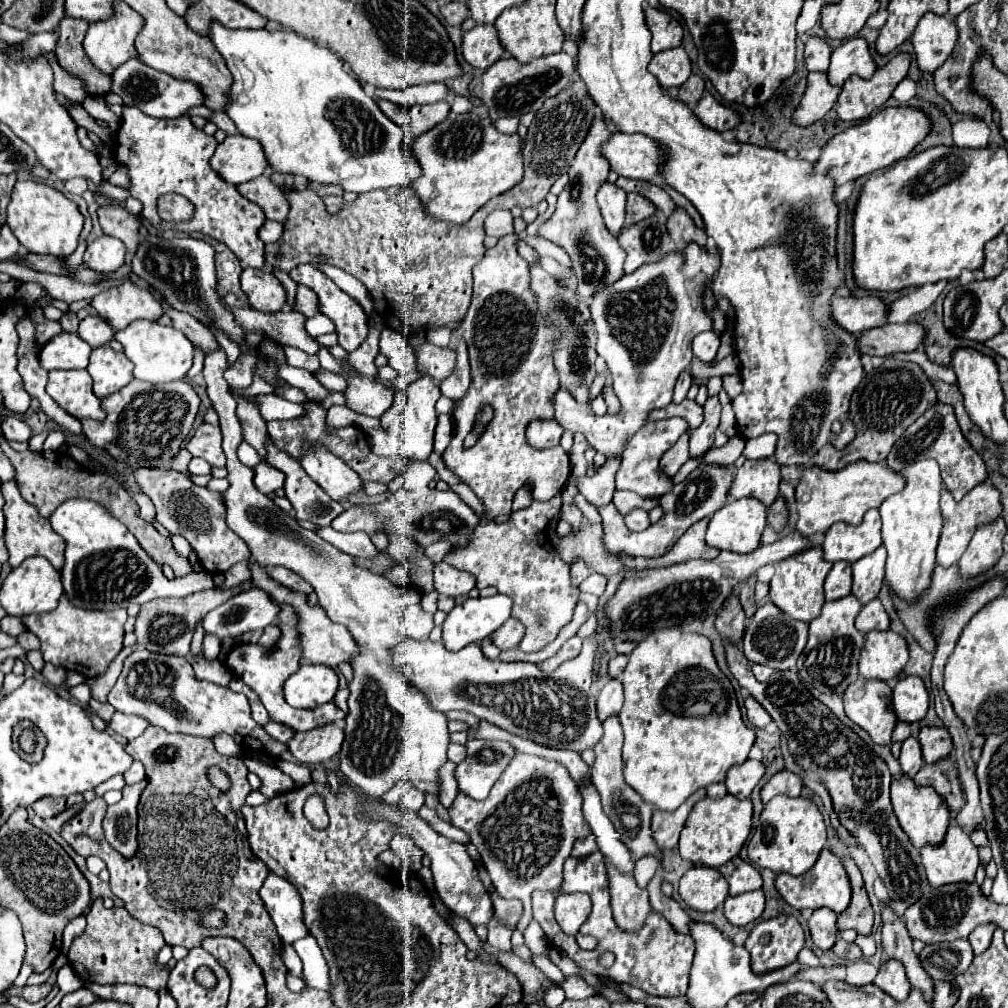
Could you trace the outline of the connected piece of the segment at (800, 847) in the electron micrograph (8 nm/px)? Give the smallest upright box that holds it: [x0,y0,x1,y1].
[747,795,827,875]

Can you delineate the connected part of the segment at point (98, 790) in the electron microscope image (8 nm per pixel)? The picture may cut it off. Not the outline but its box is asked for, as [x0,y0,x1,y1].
[95,775,125,797]

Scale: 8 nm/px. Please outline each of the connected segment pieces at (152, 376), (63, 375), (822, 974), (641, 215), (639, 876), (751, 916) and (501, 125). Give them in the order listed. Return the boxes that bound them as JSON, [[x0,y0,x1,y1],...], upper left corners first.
[[115,321,193,383],[47,369,105,419],[795,965,845,985],[625,195,655,227],[635,857,659,889],[725,889,765,927],[495,117,519,133]]

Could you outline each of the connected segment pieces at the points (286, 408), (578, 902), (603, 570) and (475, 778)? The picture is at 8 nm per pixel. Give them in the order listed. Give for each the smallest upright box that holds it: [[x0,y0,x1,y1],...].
[[257,395,305,421],[555,893,591,935],[551,523,623,577],[455,739,515,801]]

